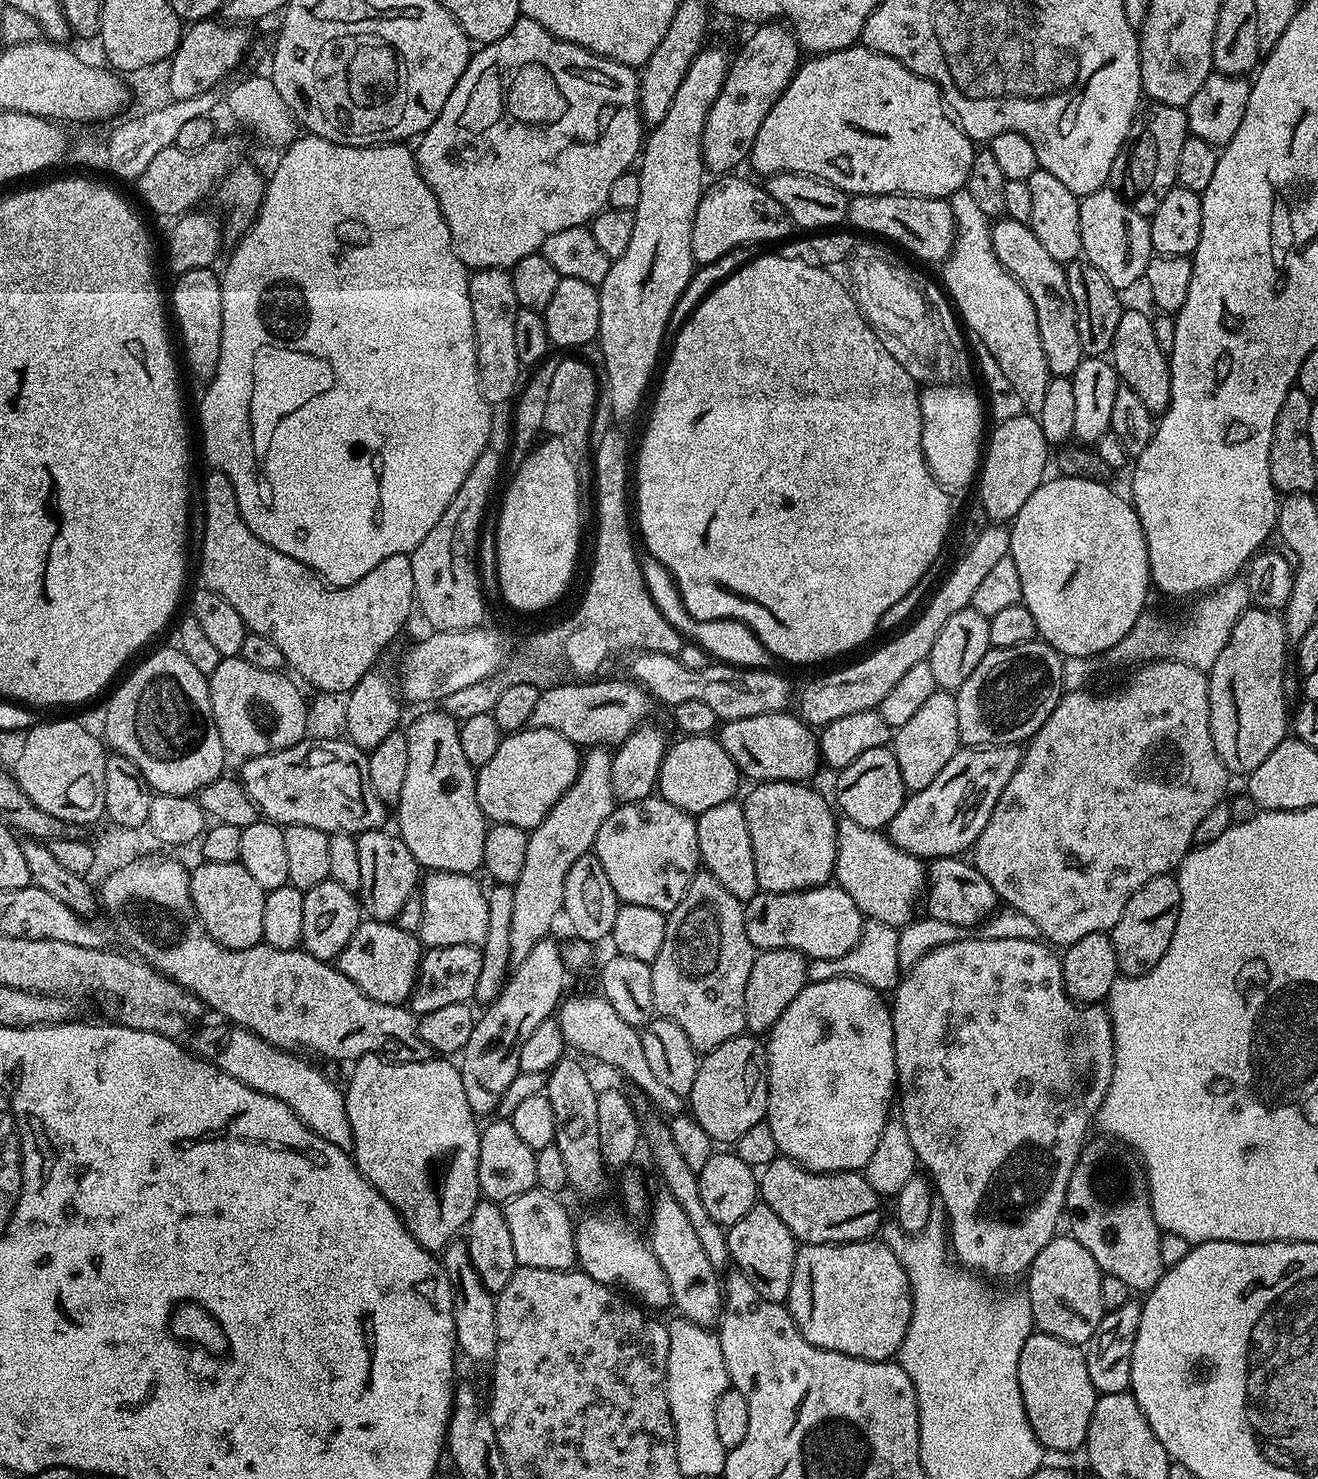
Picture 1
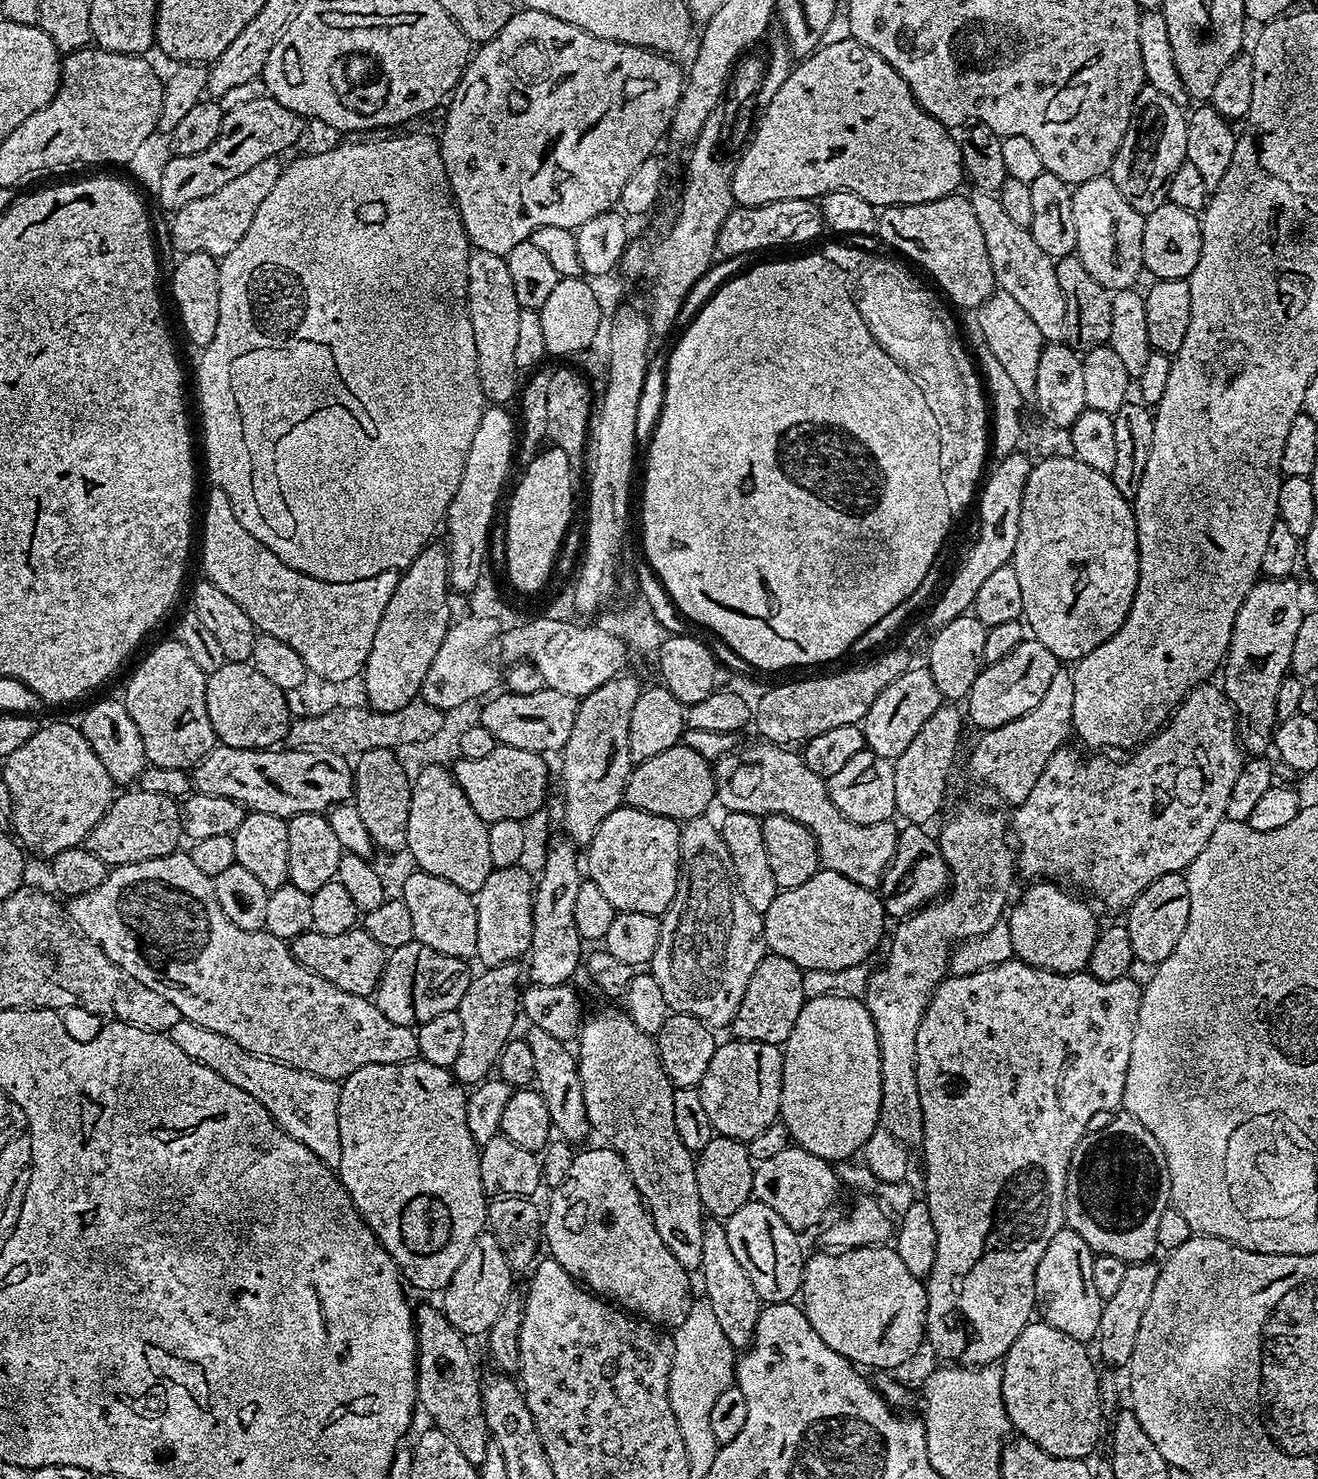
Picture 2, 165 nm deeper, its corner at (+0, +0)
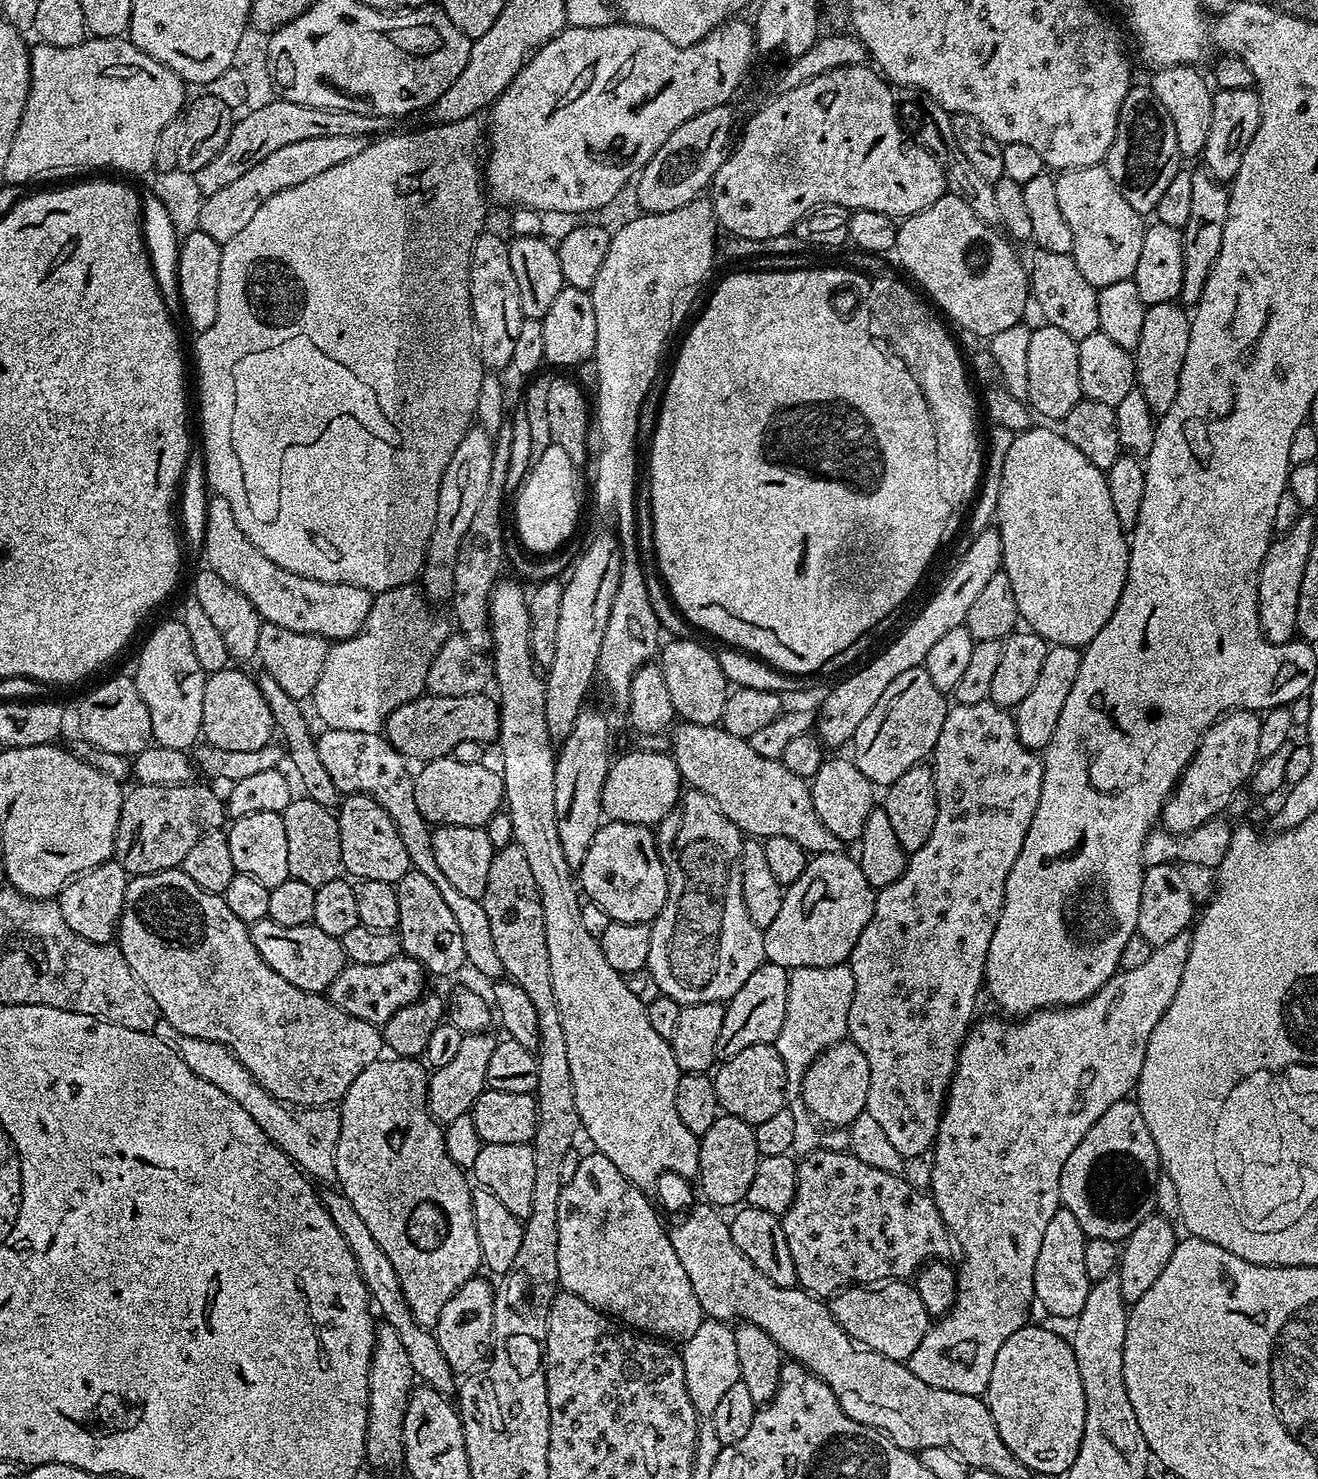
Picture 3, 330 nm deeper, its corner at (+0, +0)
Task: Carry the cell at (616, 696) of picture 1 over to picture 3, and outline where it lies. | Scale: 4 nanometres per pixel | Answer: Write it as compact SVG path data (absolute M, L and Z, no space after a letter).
M425 694L416 700L398 706L398 710L394 710L394 714L388 716L383 731L386 733L388 741L409 761L427 762L451 754L454 746L458 746L458 742L474 742L477 740L478 743L485 746L491 745L491 740L493 743L500 735L500 710L497 701L493 697L491 700L488 694L468 697L438 697Z

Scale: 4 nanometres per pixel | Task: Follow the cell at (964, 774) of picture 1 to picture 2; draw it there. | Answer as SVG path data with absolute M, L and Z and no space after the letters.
M1057 670L1054 678L1050 678L1050 686L1042 702L1038 702L1030 714L1022 714L1022 718L1014 718L1014 722L1006 722L1006 726L979 733L980 741L973 746L968 756L969 774L981 780L986 787L993 788L1002 799L1009 800L1009 805L1026 802L1030 790L1034 790L1034 782L1042 778L1046 762L1050 762L1056 751L1069 743L1073 735L1073 718L1074 678L1071 671Z

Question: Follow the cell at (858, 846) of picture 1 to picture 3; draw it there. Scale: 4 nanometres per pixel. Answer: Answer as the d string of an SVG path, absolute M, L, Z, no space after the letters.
M677 723L670 732L670 755L678 766L681 781L689 789L704 792L714 798L714 802L718 802L720 812L726 814L726 818L730 818L730 822L734 822L734 826L738 826L741 833L752 838L794 838L794 842L798 842L798 846L802 846L809 854L835 852L841 847L842 841L822 824L822 818L818 818L818 810L814 810L809 781L798 774L790 774L790 770L786 770L786 766L779 760L767 760L760 754L754 754L747 740L730 734L724 727L714 724L698 726Z

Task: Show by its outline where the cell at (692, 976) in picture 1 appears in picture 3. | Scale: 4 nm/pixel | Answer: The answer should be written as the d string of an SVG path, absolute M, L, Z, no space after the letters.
M688 790L681 795L680 803L672 809L672 812L665 820L661 820L658 825L658 847L660 857L664 860L664 867L668 870L668 893L666 902L662 910L657 914L655 920L651 921L652 933L650 934L650 958L648 959L648 971L654 974L654 982L658 982L661 993L670 998L674 998L683 1006L686 1004L701 1004L702 1002L718 1002L724 1004L731 1000L738 990L742 990L746 978L758 970L758 966L765 963L764 959L764 933L754 922L750 922L750 914L746 914L746 902L742 898L742 870L740 869L740 859L742 858L742 846L745 837L740 828L726 818L726 814L720 812L718 802L710 798L704 792Z

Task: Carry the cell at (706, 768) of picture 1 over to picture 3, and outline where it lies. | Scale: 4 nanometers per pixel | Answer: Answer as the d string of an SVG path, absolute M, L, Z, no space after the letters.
M633 750L625 756L617 755L608 766L606 782L602 786L602 806L604 815L609 821L617 820L623 824L635 824L643 822L648 826L659 825L670 815L672 809L680 803L682 795L682 781L680 771L675 760L668 752L641 752Z

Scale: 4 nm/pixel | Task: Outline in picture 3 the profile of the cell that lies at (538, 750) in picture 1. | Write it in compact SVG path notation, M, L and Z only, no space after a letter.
M452 755L440 756L423 765L421 772L414 776L414 802L418 802L418 810L422 810L422 818L432 826L453 824L467 828L484 828L495 812L501 811L504 804L504 777L499 771L487 768L487 763L471 764L458 762Z

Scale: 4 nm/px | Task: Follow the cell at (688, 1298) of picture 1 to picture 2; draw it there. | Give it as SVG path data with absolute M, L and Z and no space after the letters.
M608 1008L605 1012L594 1013L592 1017L589 1015L583 1021L578 1035L579 1042L578 1063L580 1065L580 1077L582 1078L582 1098L586 1098L586 1114L588 1115L589 1125L595 1131L597 1128L608 1139L605 1140L607 1147L613 1148L626 1162L626 1166L630 1170L630 1178L634 1178L634 1186L640 1191L640 1199L644 1201L648 1213L652 1216L654 1230L658 1230L662 1242L666 1242L666 1250L670 1250L670 1254L674 1254L674 1258L678 1258L678 1262L683 1268L689 1270L699 1269L702 1262L702 1234L704 1233L706 1213L702 1202L698 1198L698 1178L696 1177L696 1161L693 1153L689 1152L686 1146L682 1146L682 1138L678 1138L678 1130L674 1130L674 1098L672 1097L674 1085L668 1081L667 1074L662 1070L662 1062L656 1053L655 1039L642 1034L642 1030L638 1030L638 1026L634 1026L634 1022L630 1022L627 1012L623 1010L615 1012L614 1009Z

